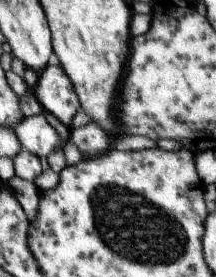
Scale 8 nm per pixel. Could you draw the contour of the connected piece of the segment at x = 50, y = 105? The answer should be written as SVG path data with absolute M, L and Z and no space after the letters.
M57 60L49 61L37 76L38 80L31 92L38 99L43 111L55 116L67 127L72 127L72 119L81 104L63 68Z

